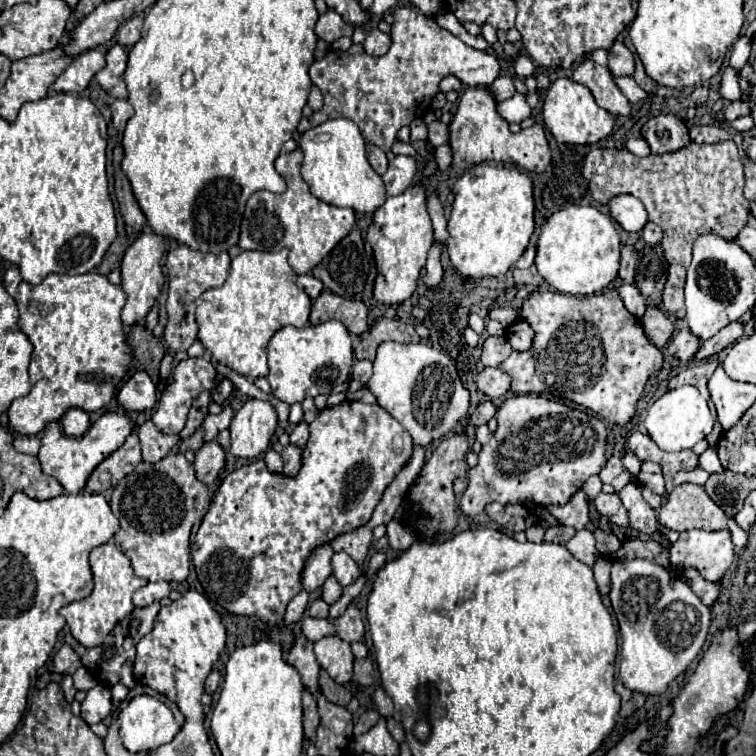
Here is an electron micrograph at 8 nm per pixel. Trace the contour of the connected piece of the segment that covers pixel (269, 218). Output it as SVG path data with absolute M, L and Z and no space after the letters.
M294 149L292 153L280 155L276 159L276 171L284 177L288 189L282 195L274 195L270 191L256 191L250 195L244 211L244 219L240 225L240 249L254 251L280 251L288 247L290 265L298 275L310 273L354 227L354 211L332 207L320 199L316 199L308 185L300 175L302 151Z

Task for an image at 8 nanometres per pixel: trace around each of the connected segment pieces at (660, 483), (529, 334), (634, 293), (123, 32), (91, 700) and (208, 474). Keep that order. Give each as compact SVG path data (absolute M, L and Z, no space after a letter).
M640 473L638 483L652 489L658 495L664 495L664 477L662 475L650 475L650 473Z
M518 319L514 325L510 325L506 329L506 337L508 337L508 341L510 341L514 351L526 351L526 349L532 347L534 331L524 319Z
M622 285L622 287L618 289L618 293L620 293L626 309L628 309L634 317L640 319L640 317L644 315L644 311L646 311L646 301L644 301L642 293L638 291L638 287L636 287L636 285Z
M134 15L132 19L124 21L124 23L118 27L118 43L120 43L122 47L132 49L134 43L140 39L140 31L142 31L142 17L140 17L140 15Z
M96 685L94 689L90 689L86 693L86 699L82 701L82 711L80 717L88 723L100 723L108 713L108 699L110 699L110 709L112 709L112 697L110 697L110 689L106 685Z
M208 441L196 451L194 469L196 469L196 477L202 483L214 485L222 467L224 467L224 449L220 447L218 441Z

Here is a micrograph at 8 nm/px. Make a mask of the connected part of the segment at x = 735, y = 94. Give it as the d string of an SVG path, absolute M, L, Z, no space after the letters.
M726 67L726 69L724 69L720 93L722 93L722 97L728 99L728 101L736 101L736 99L742 97L740 85L738 85L738 71L736 71L734 67Z

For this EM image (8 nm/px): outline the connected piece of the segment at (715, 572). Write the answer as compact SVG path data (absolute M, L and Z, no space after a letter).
M692 529L692 531L680 533L678 541L672 543L670 547L670 563L672 563L672 569L696 567L704 579L720 581L728 571L728 567L734 563L734 543L730 539L730 531L728 529L720 529L720 531Z

